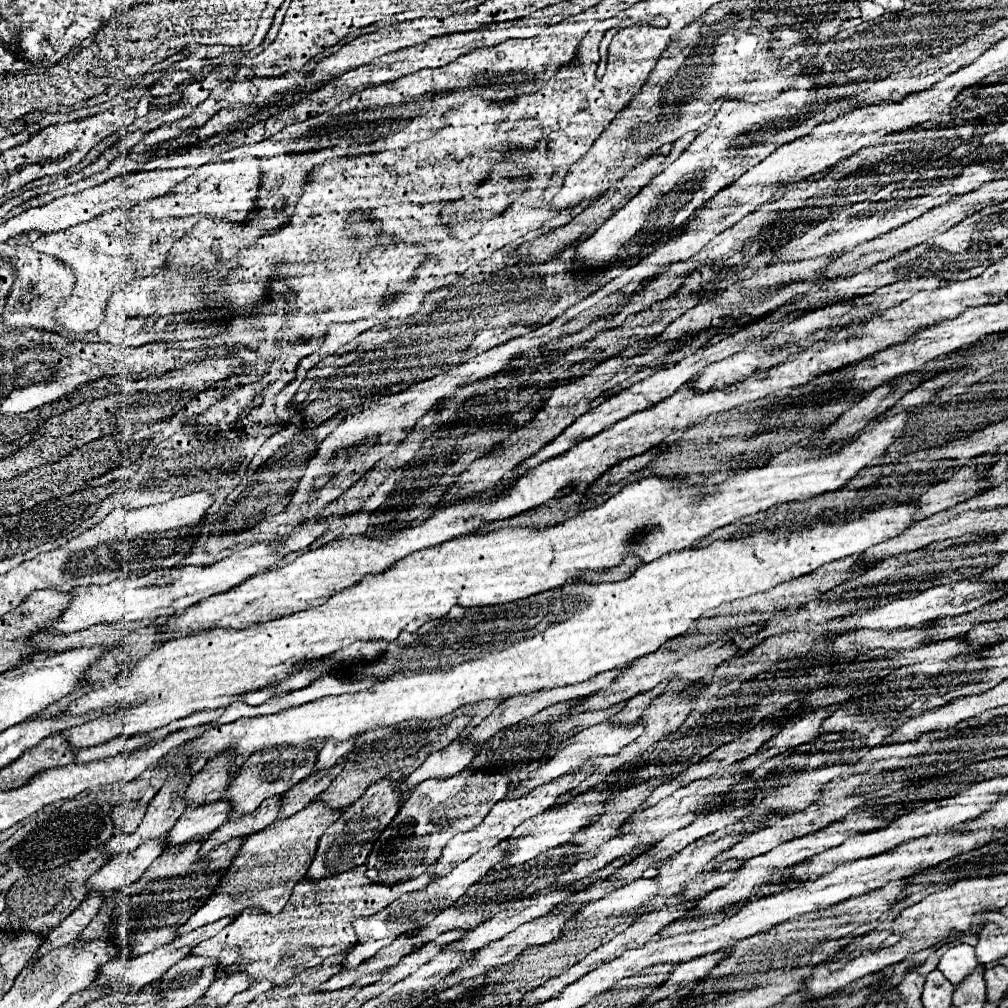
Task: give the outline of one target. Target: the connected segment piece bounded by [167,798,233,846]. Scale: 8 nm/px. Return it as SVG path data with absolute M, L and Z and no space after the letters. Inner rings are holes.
M215 800L213 804L203 804L197 808L189 808L185 816L177 820L173 830L167 834L169 844L183 844L193 840L195 836L209 836L213 830L223 826L229 820L233 806L229 800Z

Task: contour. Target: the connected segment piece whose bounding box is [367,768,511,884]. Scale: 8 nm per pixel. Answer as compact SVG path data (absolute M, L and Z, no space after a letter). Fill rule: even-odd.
M465 768L463 772L451 778L435 778L421 782L409 792L407 800L401 802L399 814L383 832L383 836L375 842L373 852L367 858L369 868L367 878L377 884L399 884L417 878L433 864L433 860L441 856L445 844L455 834L467 830L467 822L463 822L463 816L489 814L493 804L497 804L509 792L509 788L511 788L509 778L471 768ZM455 814L459 814L461 820L457 818L455 822L455 818L449 818ZM435 816L447 816L447 818L433 822Z

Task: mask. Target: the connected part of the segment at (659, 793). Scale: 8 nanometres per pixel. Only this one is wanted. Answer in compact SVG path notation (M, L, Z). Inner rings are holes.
M673 780L671 782L667 782L667 784L663 784L663 786L659 786L647 800L645 800L645 804L643 804L643 808L649 808L649 806L653 806L653 804L657 804L661 798L665 798L665 796L669 796L673 792Z

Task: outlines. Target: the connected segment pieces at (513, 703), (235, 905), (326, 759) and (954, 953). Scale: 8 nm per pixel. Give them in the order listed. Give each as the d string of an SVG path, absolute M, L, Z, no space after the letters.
M579 684L579 686L541 690L541 692L533 692L529 696L513 696L513 698L505 700L503 704L499 704L497 710L487 720L483 720L477 728L473 728L473 732L469 732L465 738L469 738L469 742L473 742L473 744L483 744L491 736L495 736L501 728L517 724L523 718L529 718L529 716L537 714L539 710L553 706L561 700L569 700L569 698L585 696L585 694L591 694L591 692L585 692L585 684Z
M315 800L301 812L285 820L277 820L267 828L263 828L261 832L255 832L249 838L245 838L239 856L235 858L233 866L227 870L221 884L217 886L217 894L211 896L205 902L205 906L191 916L189 924L179 928L179 936L199 926L205 926L209 922L221 920L231 912L243 912L245 908L253 908L253 906L261 906L267 914L281 912L293 892L293 886L301 878L305 878L313 862L313 856L317 852L319 838L323 836L329 824L337 822L337 818L343 816L343 812L345 808L331 808Z
M349 738L345 742L337 742L337 740L327 740L323 750L319 752L315 770L323 770L323 768L331 768L333 764L339 762L339 758L343 758L347 752L351 752L355 746L355 738Z
M969 944L951 946L939 962L939 970L951 984L961 984L961 980L965 980L965 976L973 974L977 968L983 966L977 962L973 946Z

